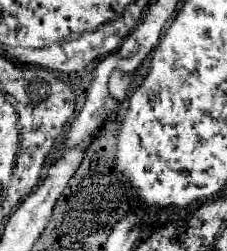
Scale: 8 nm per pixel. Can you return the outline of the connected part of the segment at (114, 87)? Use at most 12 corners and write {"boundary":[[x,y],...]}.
{"boundary":[[113,71],[109,91],[117,103],[123,103],[135,83],[137,71],[121,75]]}

